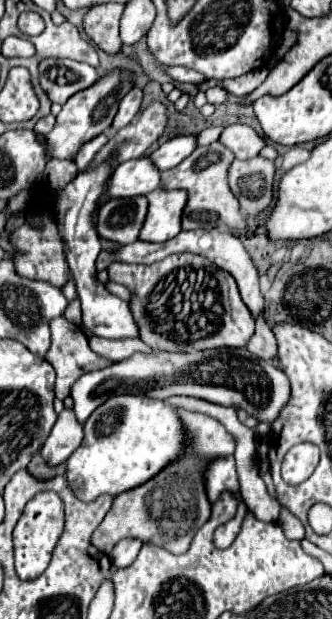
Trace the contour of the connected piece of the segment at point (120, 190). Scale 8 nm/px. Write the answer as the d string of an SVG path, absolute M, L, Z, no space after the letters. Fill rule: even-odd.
M148 157L124 161L110 179L110 197L136 197L148 195L160 185L160 171Z

